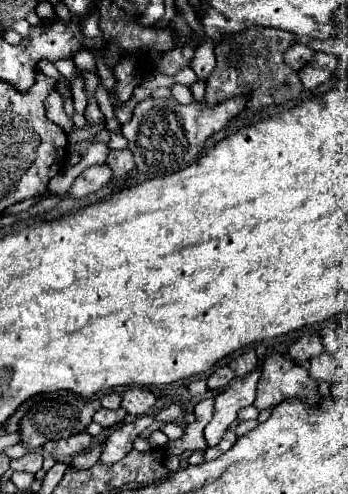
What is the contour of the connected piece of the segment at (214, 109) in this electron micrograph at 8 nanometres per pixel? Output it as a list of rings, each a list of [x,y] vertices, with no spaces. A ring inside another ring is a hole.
[[[247,96],[229,98],[217,106],[201,104],[197,100],[183,106],[175,98],[145,98],[135,106],[133,118],[123,124],[121,130],[127,140],[127,148],[133,152],[137,170],[149,176],[163,176],[191,164],[203,152],[207,138],[237,116],[245,104]]]

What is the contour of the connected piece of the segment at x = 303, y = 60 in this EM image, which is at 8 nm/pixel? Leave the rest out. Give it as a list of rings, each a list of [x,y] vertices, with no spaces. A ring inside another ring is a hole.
[[[293,44],[287,52],[285,52],[285,64],[291,66],[293,70],[301,70],[311,58],[313,58],[313,50],[305,44]]]

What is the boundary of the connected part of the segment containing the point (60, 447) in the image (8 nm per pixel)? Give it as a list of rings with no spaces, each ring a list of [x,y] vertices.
[[[81,432],[77,436],[71,436],[67,440],[57,440],[57,442],[47,442],[43,450],[53,456],[73,456],[79,452],[85,452],[93,446],[93,438],[87,432]]]

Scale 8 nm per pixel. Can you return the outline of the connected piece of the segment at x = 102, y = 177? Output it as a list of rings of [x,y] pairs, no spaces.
[[[107,164],[89,166],[75,178],[73,186],[69,188],[69,194],[73,198],[85,198],[85,196],[97,192],[99,188],[103,188],[109,180],[111,180],[111,170]]]

